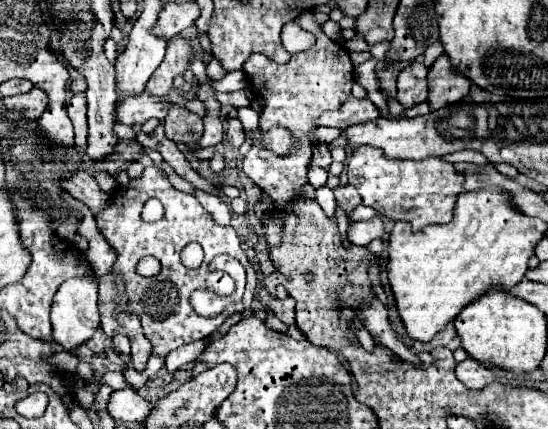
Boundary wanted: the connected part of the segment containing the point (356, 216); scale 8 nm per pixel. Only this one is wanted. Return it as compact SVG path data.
M361 204L353 210L349 218L353 222L360 222L362 220L368 220L377 215L378 213L373 208Z

